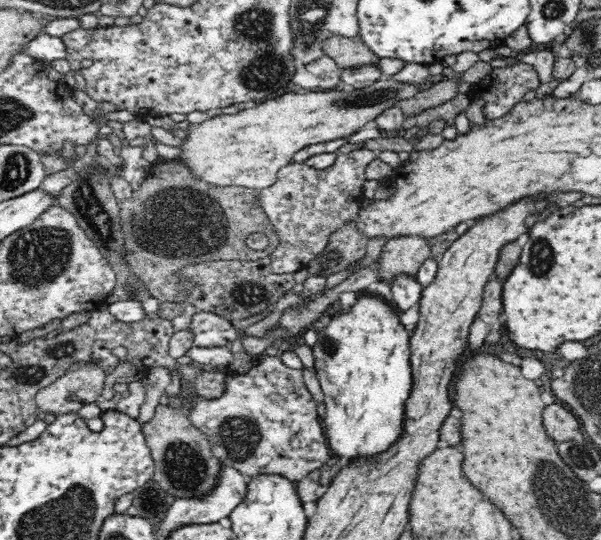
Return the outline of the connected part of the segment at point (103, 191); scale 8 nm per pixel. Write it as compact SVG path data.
M97 153L92 161L77 174L76 179L59 192L56 199L59 201L59 206L73 214L73 218L77 220L79 227L83 228L87 238L97 245L103 258L113 268L117 281L115 281L115 288L106 299L106 303L110 304L117 301L139 301L142 303L151 298L152 294L146 289L146 284L129 270L130 266L126 263L124 236L120 225L120 204L115 199L110 186L109 165L105 166L98 159L101 157Z

